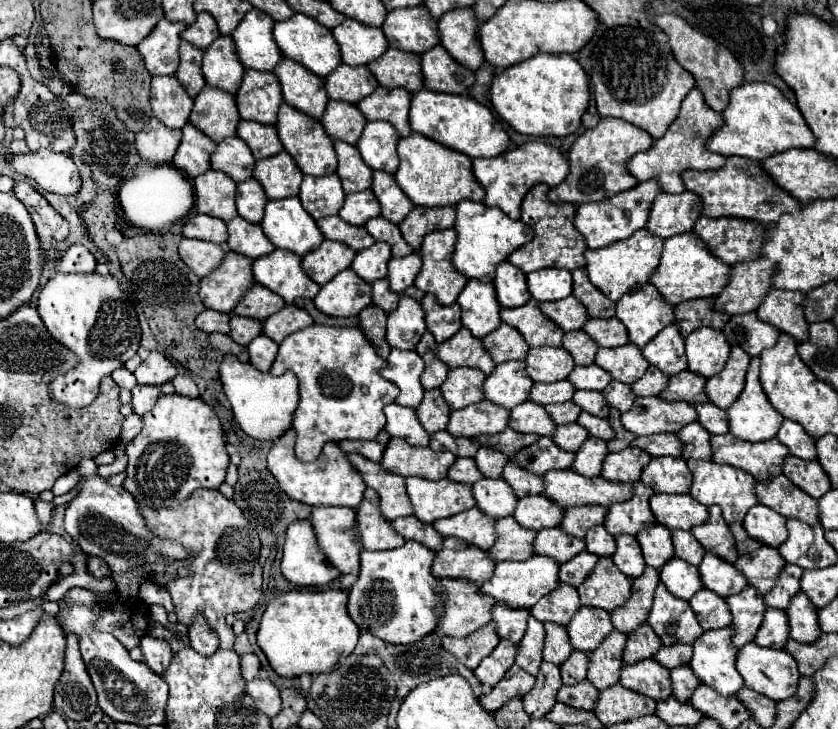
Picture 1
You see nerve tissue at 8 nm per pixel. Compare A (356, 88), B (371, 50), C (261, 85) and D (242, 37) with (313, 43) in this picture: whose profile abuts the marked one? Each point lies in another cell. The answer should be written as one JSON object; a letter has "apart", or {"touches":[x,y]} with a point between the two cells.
{"A":{"touches":[332,71]},"B":{"touches":[336,45]},"C":"apart","D":{"touches":[276,41]}}

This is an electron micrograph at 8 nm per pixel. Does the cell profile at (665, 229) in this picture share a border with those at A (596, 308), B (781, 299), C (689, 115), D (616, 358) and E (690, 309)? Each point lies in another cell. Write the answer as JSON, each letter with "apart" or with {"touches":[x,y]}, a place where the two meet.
{"A":"apart","B":"apart","C":{"touches":[672,193]},"D":"apart","E":"apart"}

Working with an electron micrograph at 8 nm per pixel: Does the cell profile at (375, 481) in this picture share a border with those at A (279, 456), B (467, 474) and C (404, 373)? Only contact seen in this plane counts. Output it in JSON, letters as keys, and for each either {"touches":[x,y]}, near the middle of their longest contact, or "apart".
{"A":{"touches":[356,470]},"B":"apart","C":"apart"}

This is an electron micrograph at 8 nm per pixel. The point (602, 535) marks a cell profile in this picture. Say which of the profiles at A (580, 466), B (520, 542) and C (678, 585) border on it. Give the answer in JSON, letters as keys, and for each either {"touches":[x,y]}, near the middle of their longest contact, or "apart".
{"A":"apart","B":"apart","C":"apart"}

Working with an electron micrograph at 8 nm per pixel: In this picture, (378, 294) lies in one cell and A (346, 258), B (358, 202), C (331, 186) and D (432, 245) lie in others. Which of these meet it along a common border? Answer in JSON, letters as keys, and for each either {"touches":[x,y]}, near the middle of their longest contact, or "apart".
{"A":"apart","B":"apart","C":"apart","D":"apart"}

